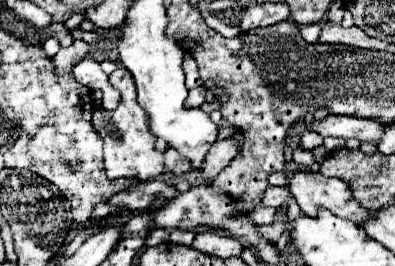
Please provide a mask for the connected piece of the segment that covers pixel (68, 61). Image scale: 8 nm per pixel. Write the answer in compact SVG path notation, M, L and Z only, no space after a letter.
M74 41L70 47L62 47L56 55L54 55L54 59L52 59L52 63L54 63L54 73L56 75L64 75L64 73L70 73L72 71L72 67L78 63L78 61L82 61L84 57L88 57L88 53L90 53L90 45L88 43L84 43L84 41Z

